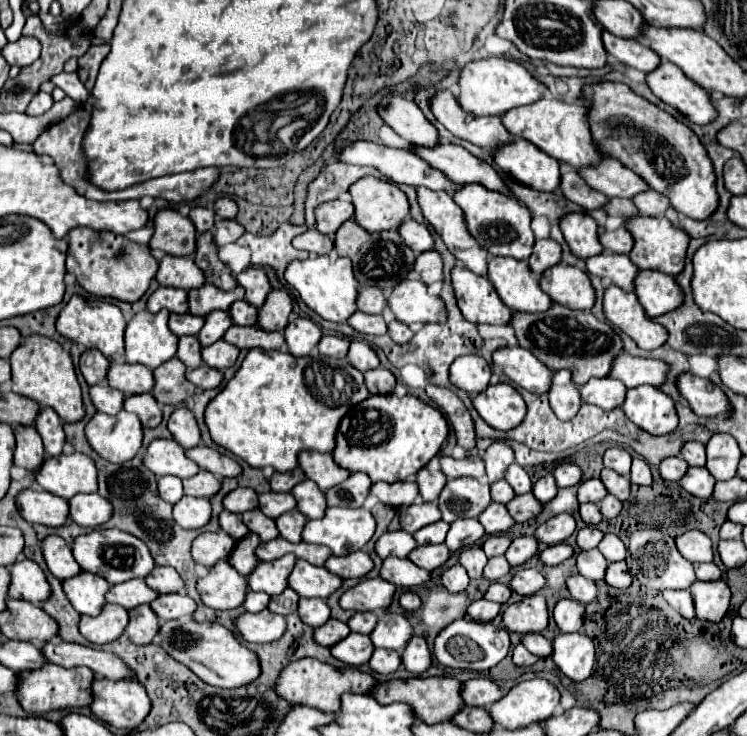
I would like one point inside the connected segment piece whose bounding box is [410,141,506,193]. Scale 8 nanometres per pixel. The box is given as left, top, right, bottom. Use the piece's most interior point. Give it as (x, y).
(460, 166)

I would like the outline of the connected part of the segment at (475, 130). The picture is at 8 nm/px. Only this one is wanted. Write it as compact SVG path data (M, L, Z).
M436 89L430 97L430 109L434 117L456 137L476 143L478 147L498 147L514 137L502 127L498 117L474 117L466 113L456 97L448 89Z

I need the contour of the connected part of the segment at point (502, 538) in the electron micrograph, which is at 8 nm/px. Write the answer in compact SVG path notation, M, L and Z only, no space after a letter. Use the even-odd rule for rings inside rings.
M490 535L482 543L482 549L484 549L484 553L488 557L494 557L494 555L504 555L508 545L510 545L510 537L506 537L506 535Z

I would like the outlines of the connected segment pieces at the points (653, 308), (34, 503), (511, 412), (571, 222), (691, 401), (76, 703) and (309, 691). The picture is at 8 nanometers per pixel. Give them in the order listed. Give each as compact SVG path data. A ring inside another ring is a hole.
M640 269L638 271L638 279L634 279L634 293L640 301L640 305L644 307L648 317L658 317L664 315L676 307L682 305L682 291L680 287L674 283L674 277L660 273L660 271L650 271L650 269Z
M20 491L16 503L18 511L28 523L58 527L64 525L68 519L68 501L58 499L58 495L50 495L46 491Z
M508 383L488 385L486 391L472 399L478 415L494 429L508 431L516 427L526 415L526 403L522 395Z
M570 213L560 219L562 235L576 257L592 257L602 253L602 245L598 241L598 225L588 213Z
M686 371L678 375L676 387L680 397L688 401L688 405L692 407L692 411L696 411L696 415L714 417L714 415L726 415L730 411L726 395L710 379L702 379Z
M46 663L36 671L18 671L22 675L22 683L18 683L18 691L14 691L18 703L30 715L42 715L50 709L66 709L66 707L86 707L90 703L90 683L94 673L88 667L60 667Z
M306 657L306 659L292 661L290 665L286 665L280 671L274 691L278 691L278 697L286 699L288 703L308 705L308 707L314 707L314 709L320 709L326 713L334 713L334 711L338 711L338 697L342 693L366 693L372 689L372 685L376 685L376 681L368 673L362 673L354 667L344 667L340 671L318 659ZM358 679L360 679L360 685L358 685Z

